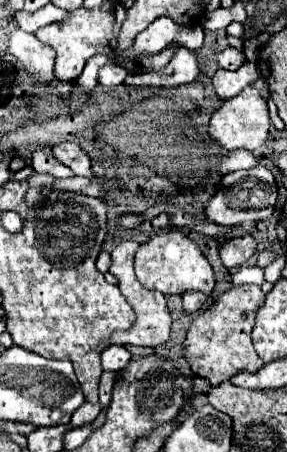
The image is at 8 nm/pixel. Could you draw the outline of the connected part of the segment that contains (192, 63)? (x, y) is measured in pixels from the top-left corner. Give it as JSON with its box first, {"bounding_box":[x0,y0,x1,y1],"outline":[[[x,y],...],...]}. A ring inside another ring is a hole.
{"bounding_box":[124,49,198,87],"outline":[[[178,49],[172,61],[156,71],[156,73],[142,73],[142,75],[128,75],[124,85],[132,87],[178,87],[196,81],[198,75],[198,57],[188,49]]]}

